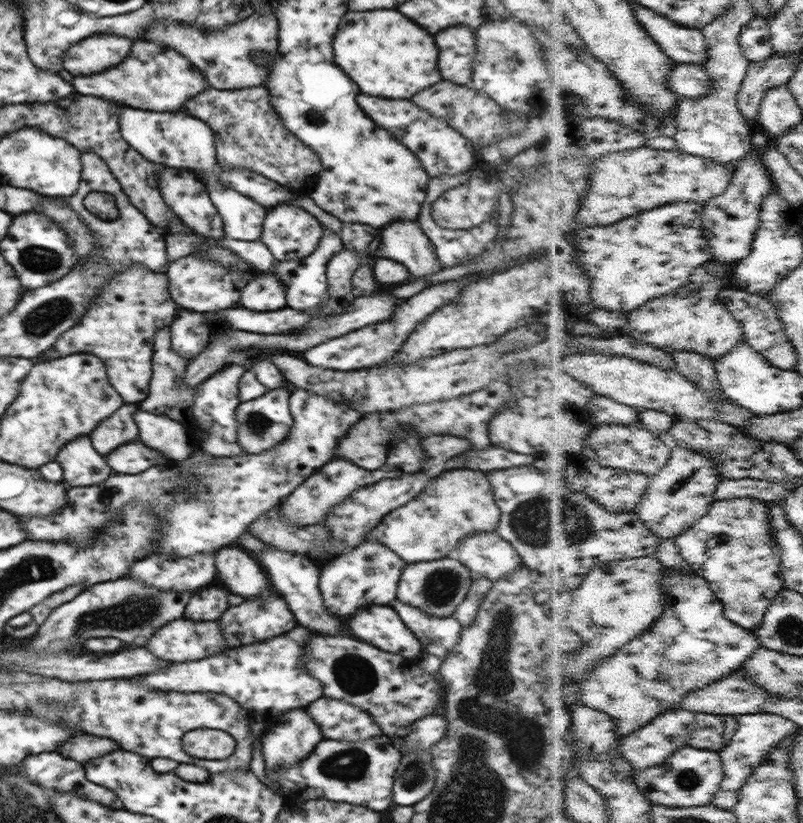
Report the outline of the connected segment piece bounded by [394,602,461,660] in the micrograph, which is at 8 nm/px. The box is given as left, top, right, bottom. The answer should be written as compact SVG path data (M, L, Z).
M396 602L394 610L416 634L416 639L422 642L422 653L444 660L458 645L461 624L452 616L438 618L431 614L422 614L422 610L414 610L412 606L406 606L402 602Z

